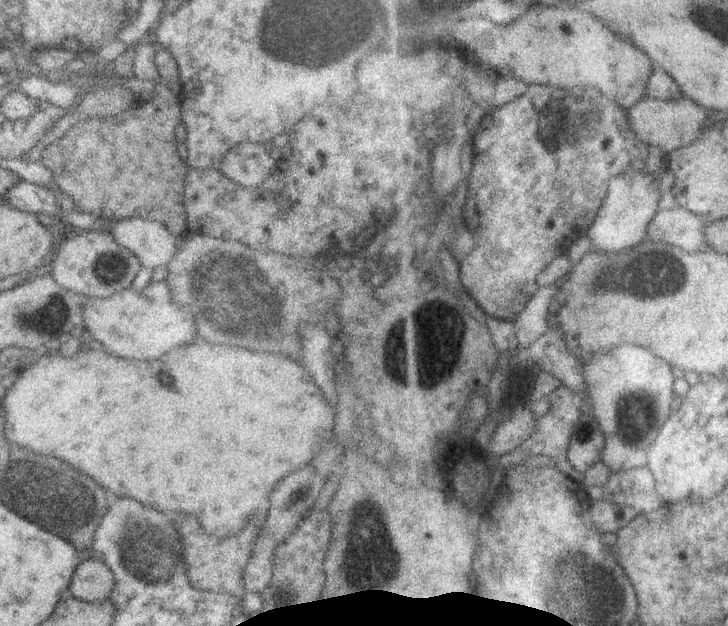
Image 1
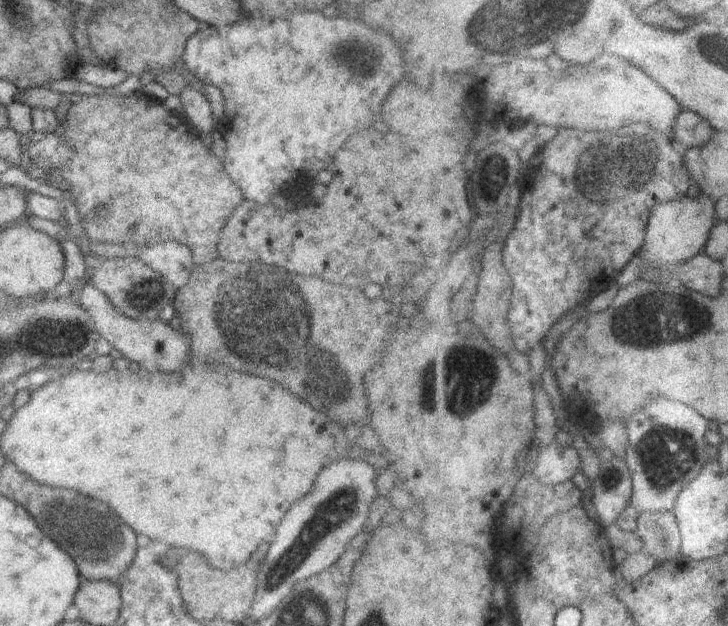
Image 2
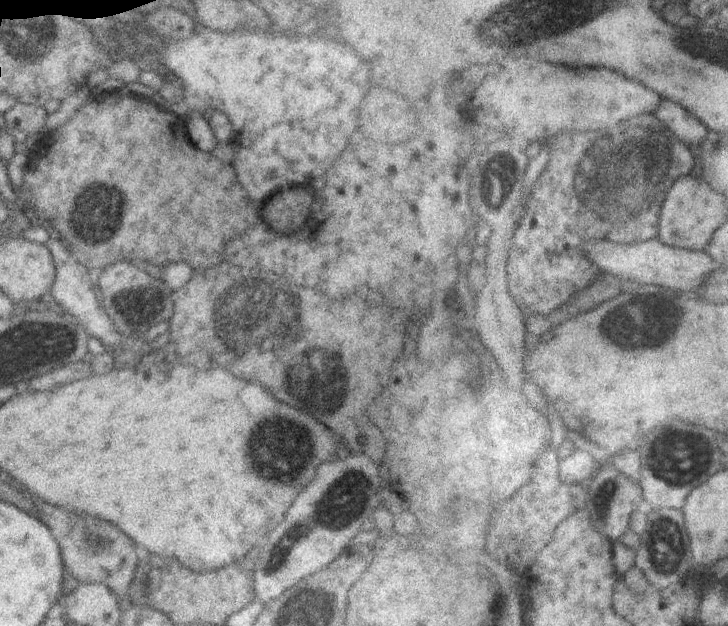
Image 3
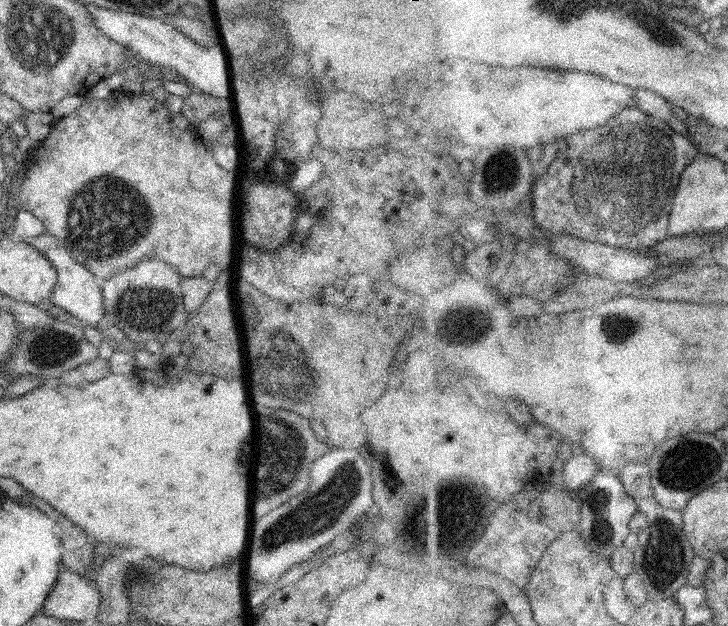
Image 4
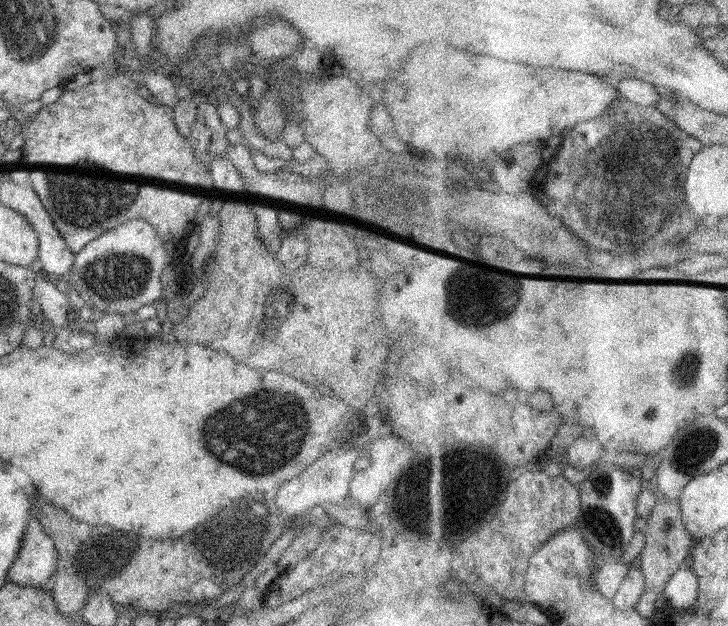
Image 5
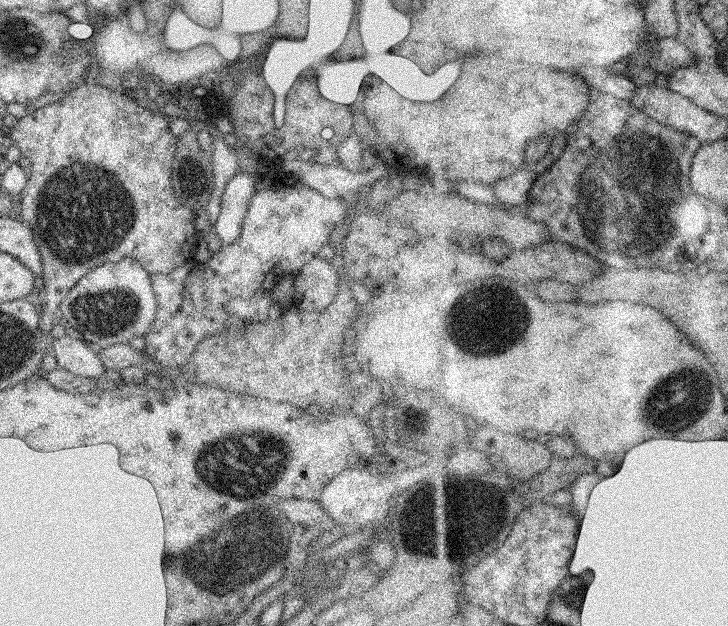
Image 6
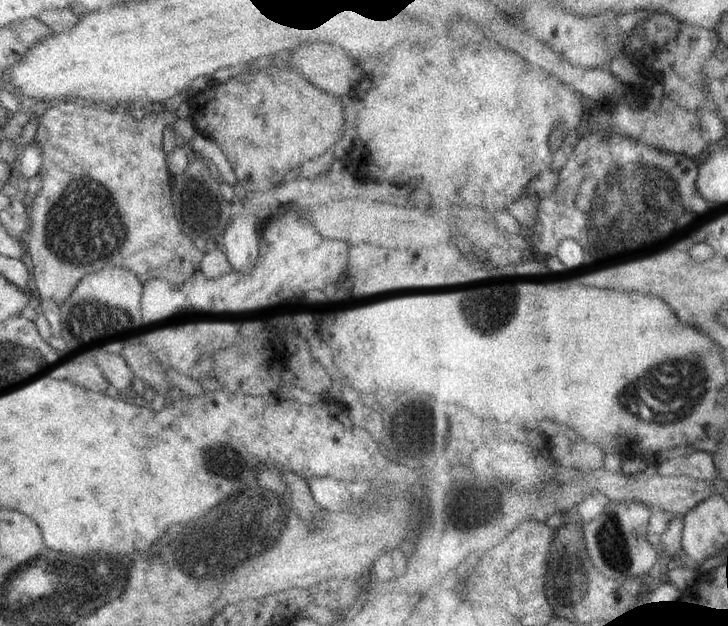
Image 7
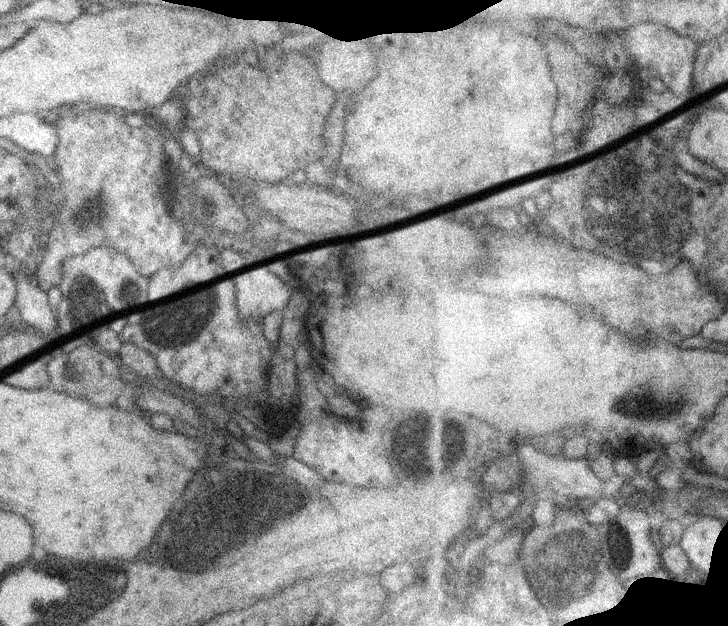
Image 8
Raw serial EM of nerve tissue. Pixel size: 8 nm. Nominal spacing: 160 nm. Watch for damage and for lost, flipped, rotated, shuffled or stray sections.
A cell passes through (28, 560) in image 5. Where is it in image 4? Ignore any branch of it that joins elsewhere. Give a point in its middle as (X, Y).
(73, 598)

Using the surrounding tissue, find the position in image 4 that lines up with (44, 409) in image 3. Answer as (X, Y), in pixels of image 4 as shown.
(57, 408)

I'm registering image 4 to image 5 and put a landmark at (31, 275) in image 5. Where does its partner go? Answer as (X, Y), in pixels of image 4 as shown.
(41, 311)

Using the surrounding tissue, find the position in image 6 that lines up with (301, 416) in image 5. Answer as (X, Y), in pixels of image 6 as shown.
(304, 443)

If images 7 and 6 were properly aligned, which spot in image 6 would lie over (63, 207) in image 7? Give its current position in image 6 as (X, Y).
(60, 194)

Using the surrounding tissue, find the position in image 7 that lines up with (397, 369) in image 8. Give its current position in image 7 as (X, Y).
(397, 364)

